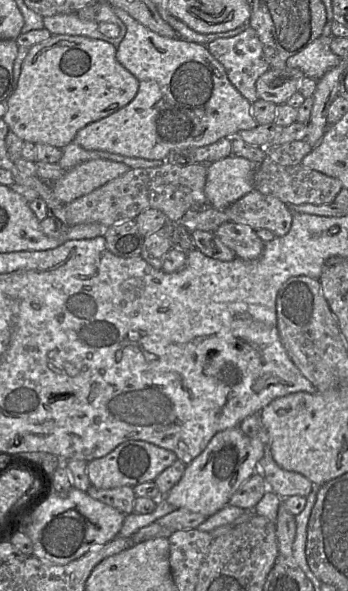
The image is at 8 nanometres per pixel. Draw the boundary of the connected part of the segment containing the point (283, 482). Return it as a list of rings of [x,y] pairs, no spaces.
[[[266,446],[265,454],[259,462],[260,473],[267,484],[267,491],[281,498],[289,496],[307,497],[314,489],[313,483],[303,475],[279,467],[274,461],[270,449]]]

